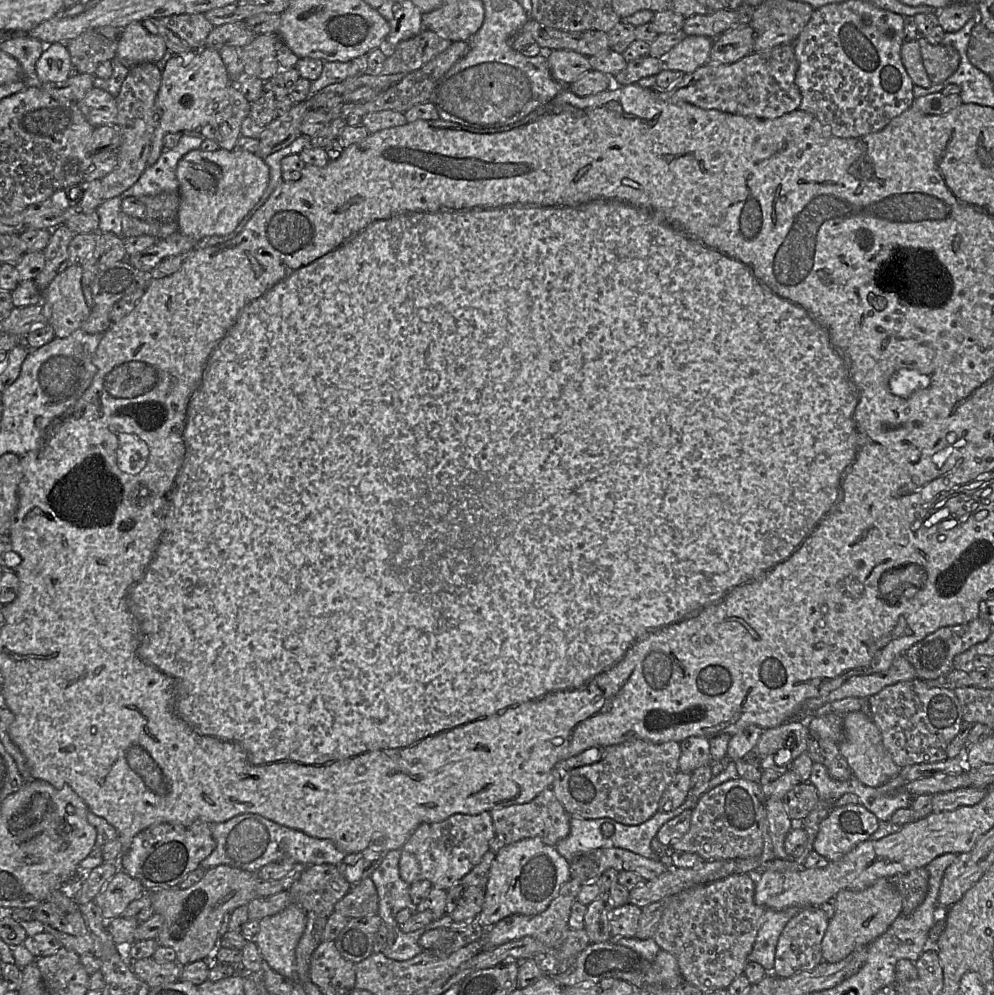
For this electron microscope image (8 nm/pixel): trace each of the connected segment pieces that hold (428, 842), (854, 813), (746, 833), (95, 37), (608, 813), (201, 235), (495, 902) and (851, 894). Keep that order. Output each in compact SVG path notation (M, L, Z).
M489 811L477 815L455 814L441 822L422 823L412 833L401 849L399 873L402 880L409 885L420 880L428 880L433 887L448 890L482 859L490 850L490 841L495 837L493 820Z
M849 804L840 808L834 808L820 823L813 848L830 862L837 861L860 842L869 840L878 828L879 820L877 817L861 804Z
M738 777L717 785L699 798L692 809L689 830L671 848L696 853L705 861L760 856L768 835L766 799L760 782Z
M95 30L83 32L66 43L73 73L94 74L99 64L116 57L118 39L110 39Z
M635 739L608 747L595 747L601 752L601 759L593 764L576 767L570 770L556 770L552 789L559 802L570 816L584 819L611 818L625 825L639 825L658 811L660 798L679 771L681 754L680 743L668 741L653 743Z
M191 150L179 160L176 176L180 195L178 231L196 241L238 232L268 199L260 204L270 179L269 168L263 158L249 151Z
M526 838L505 845L496 853L496 857L490 868L485 889L484 904L480 912L481 925L485 929L488 929L512 914L526 916L540 914L558 896L560 887L570 879L570 863L558 853L555 846L546 845L539 838Z
M880 878L863 890L841 890L836 900L834 916L829 920L822 939L823 961L839 962L856 948L868 946L881 936L902 912L902 898L892 879Z

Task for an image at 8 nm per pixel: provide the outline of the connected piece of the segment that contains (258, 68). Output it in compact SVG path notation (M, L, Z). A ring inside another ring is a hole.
M278 33L256 36L240 49L244 76L269 80L278 71L295 68L299 58L288 48Z

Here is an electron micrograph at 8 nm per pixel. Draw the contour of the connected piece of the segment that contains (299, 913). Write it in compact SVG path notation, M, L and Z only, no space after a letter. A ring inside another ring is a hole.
M291 904L279 913L259 921L259 931L254 938L262 958L278 973L297 979L295 949L306 927L306 912Z

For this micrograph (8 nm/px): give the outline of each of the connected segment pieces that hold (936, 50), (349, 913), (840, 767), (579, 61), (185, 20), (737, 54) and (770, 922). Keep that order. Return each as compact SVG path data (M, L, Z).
M918 37L922 62L932 85L945 82L959 67L959 53L950 46L932 45Z
M370 877L352 886L348 893L334 907L337 912L347 918L358 918L375 915L378 912L378 894Z
M810 736L806 752L814 763L823 764L831 777L846 781L852 776L852 771L839 751L839 743L829 739L818 739Z
M573 50L544 51L547 53L549 69L553 78L564 84L571 84L591 70L587 56Z
M204 13L180 14L160 18L174 34L186 41L192 49L200 49L214 26Z
M739 24L713 39L708 63L731 64L753 52L753 28Z
M788 907L782 910L766 910L747 961L759 963L767 973L772 972L779 937L787 922L802 909L802 907Z

